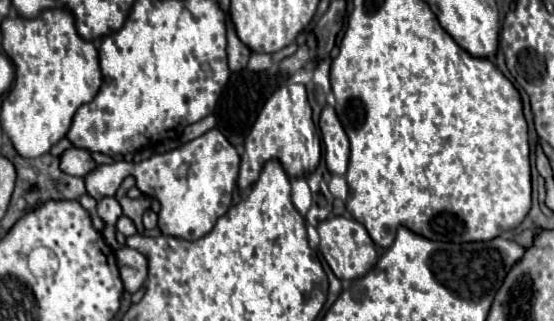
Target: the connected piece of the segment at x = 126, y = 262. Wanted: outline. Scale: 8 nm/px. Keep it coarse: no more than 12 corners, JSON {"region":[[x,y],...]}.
{"region":[[117,249],[125,291],[147,279],[147,259],[137,249]]}

